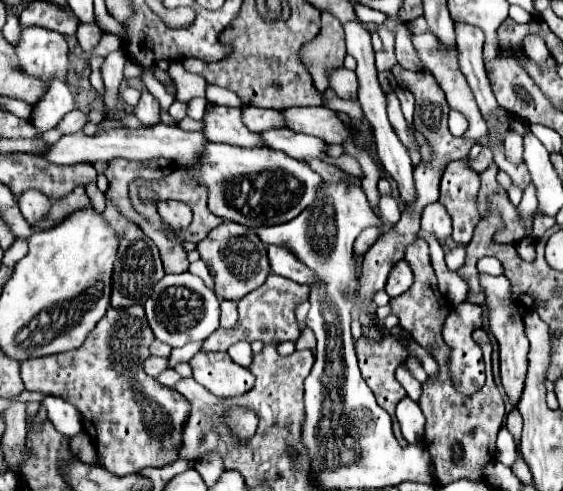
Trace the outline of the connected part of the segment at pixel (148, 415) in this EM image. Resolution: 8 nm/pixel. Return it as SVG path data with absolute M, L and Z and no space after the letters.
M109 307L101 323L97 323L79 349L47 355L45 359L25 359L25 363L19 363L21 379L29 391L43 391L47 395L61 397L81 411L83 431L95 443L101 465L115 475L137 473L146 467L165 467L179 459L183 425L189 417L189 401L177 391L155 383L155 379L143 371L143 361L149 357L149 345L153 339L143 307Z

